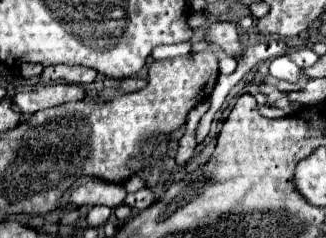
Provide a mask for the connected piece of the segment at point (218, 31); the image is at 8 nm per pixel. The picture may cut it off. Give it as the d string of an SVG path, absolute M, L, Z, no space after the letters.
M210 23L210 27L206 29L206 41L208 41L208 45L216 43L232 57L238 57L242 53L236 23Z

